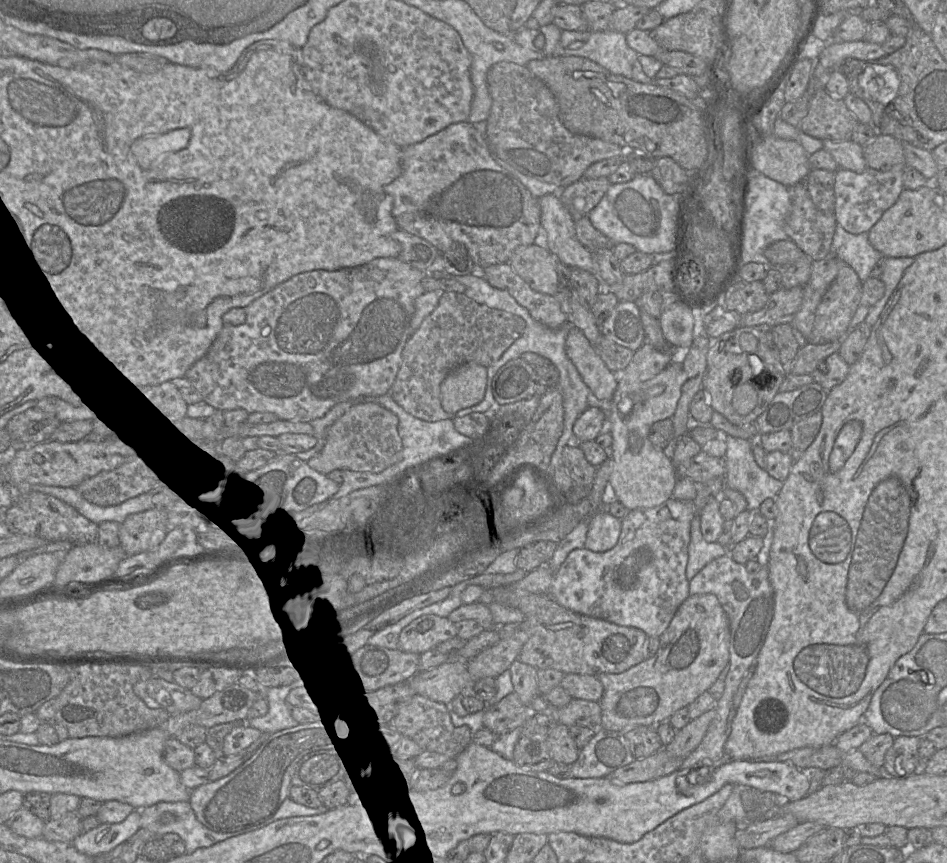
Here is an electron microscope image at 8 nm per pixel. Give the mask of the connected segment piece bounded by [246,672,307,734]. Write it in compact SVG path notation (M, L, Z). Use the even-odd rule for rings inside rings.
M300 672L288 684L271 687L263 691L263 696L268 703L267 714L247 720L246 723L260 730L263 734L273 734L299 725L290 713L290 707L287 704L286 697L295 686L306 682L304 674Z

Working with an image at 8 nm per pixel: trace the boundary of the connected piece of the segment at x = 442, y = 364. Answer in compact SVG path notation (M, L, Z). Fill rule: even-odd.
M444 292L435 310L424 319L406 342L401 354L401 364L389 394L407 413L418 419L427 422L452 419L453 414L445 412L440 402L440 385L446 375L462 363L474 362L489 367L523 333L525 325L525 321L519 316L479 304L464 293Z

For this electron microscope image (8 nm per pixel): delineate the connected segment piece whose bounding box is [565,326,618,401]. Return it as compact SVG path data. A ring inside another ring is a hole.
M570 327L565 352L592 395L597 400L610 401L618 385L618 375L606 367L594 346L577 327Z

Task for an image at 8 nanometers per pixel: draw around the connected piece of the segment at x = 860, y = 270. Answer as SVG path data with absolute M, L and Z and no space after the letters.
M837 224L831 254L849 265L864 282L883 255L869 242L868 233L852 234Z

